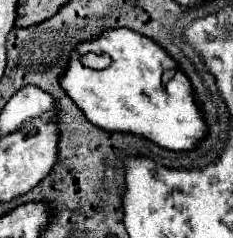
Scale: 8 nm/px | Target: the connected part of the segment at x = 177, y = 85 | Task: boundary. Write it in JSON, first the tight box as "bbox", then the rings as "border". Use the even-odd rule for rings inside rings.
{"bbox":[60,29,208,151],"border":[[[114,29],[98,37],[98,41],[78,45],[60,85],[70,93],[72,101],[84,111],[84,115],[104,131],[132,133],[168,151],[192,151],[208,135],[206,117],[196,103],[192,83],[180,65],[156,41],[130,29]],[[88,51],[110,55],[112,65],[102,71],[84,67],[80,55]]]}

